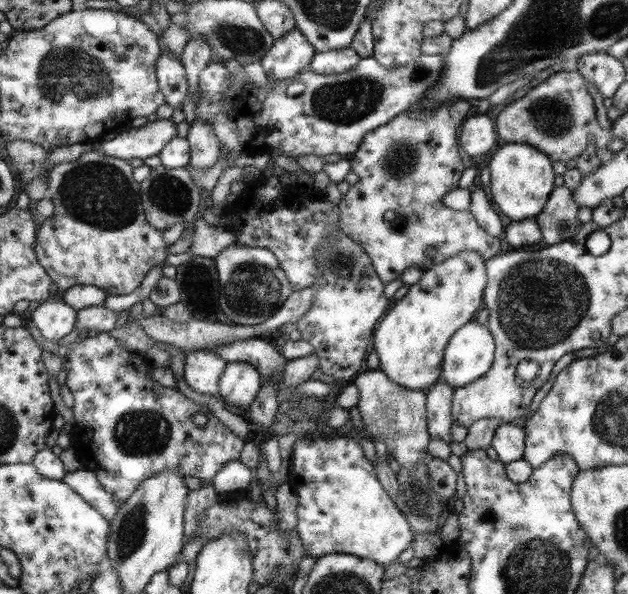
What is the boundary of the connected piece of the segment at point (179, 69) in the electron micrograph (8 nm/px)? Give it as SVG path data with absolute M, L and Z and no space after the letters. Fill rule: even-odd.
M163 55L157 62L158 85L166 95L166 103L175 108L183 102L188 93L185 68L179 59Z

